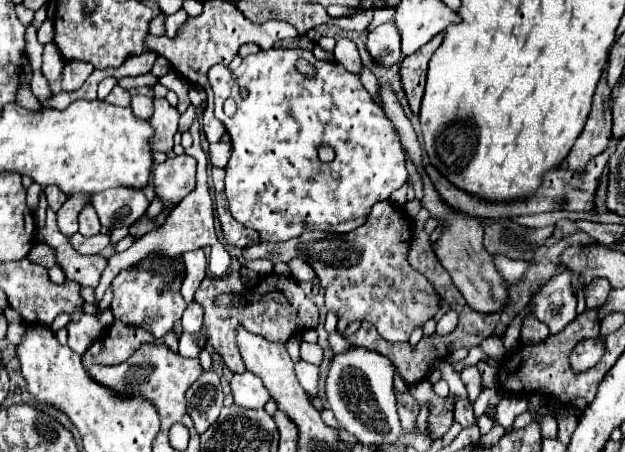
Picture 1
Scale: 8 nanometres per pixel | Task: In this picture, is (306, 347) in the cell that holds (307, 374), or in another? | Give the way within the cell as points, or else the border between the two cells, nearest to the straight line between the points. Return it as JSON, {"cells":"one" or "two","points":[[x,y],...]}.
{"cells":"two","points":[[300,359],[306,360],[307,362],[310,362],[311,364],[314,364],[315,366],[319,367]]}

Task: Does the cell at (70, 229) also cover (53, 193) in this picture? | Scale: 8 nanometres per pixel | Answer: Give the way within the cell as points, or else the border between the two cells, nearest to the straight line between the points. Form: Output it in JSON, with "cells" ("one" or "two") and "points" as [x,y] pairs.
{"cells":"two","points":[[56,213],[58,212],[58,209],[67,201],[68,197]]}

